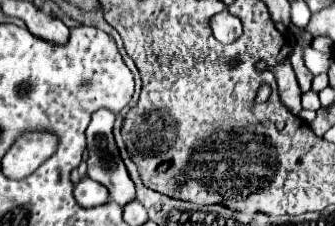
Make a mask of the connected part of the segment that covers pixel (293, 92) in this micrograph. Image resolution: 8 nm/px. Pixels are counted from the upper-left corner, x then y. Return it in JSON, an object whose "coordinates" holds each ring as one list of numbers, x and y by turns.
{"coordinates":[[286,59,285,63,277,65,277,67,273,69,273,73,275,73,275,77,277,77,277,85,279,85,281,101,294,115,298,115,302,109,302,92,289,60]]}

